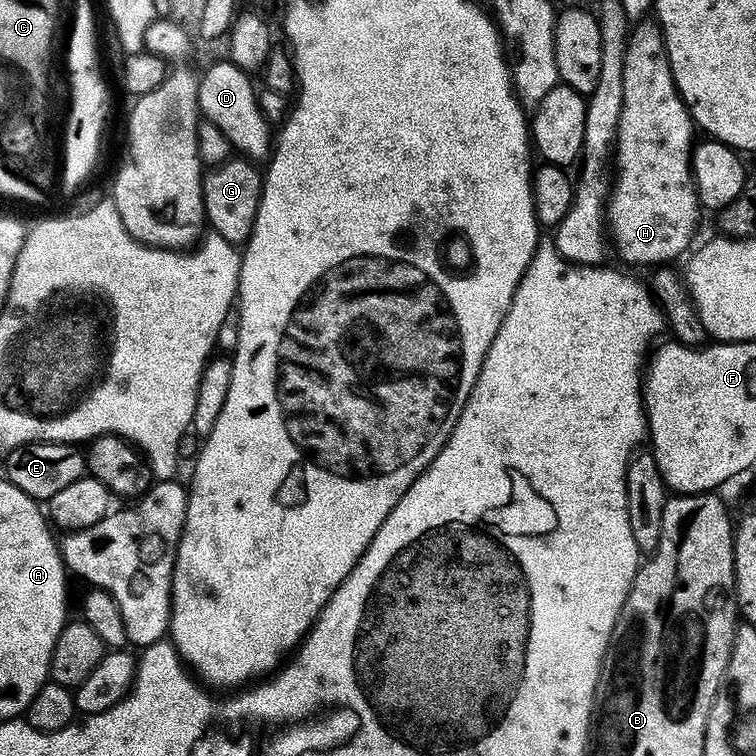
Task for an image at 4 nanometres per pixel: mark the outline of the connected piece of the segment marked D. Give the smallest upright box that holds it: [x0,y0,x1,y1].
[198,58,270,162]

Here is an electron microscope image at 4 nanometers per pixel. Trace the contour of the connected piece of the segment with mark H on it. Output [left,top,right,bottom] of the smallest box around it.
[606,22,702,266]

